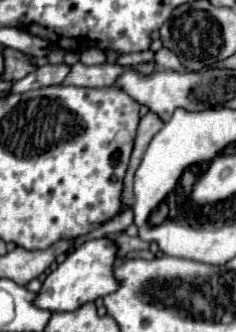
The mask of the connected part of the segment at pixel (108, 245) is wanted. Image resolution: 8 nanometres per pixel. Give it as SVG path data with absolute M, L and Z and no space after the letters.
M92 238L82 242L56 270L46 276L34 304L52 312L70 312L86 302L94 302L96 298L118 290L120 282L114 278L116 256L118 246L110 238Z

